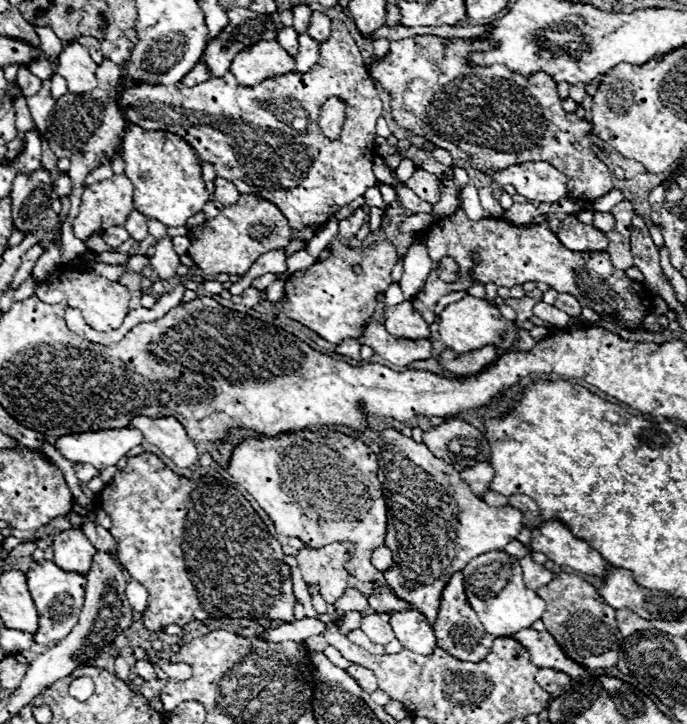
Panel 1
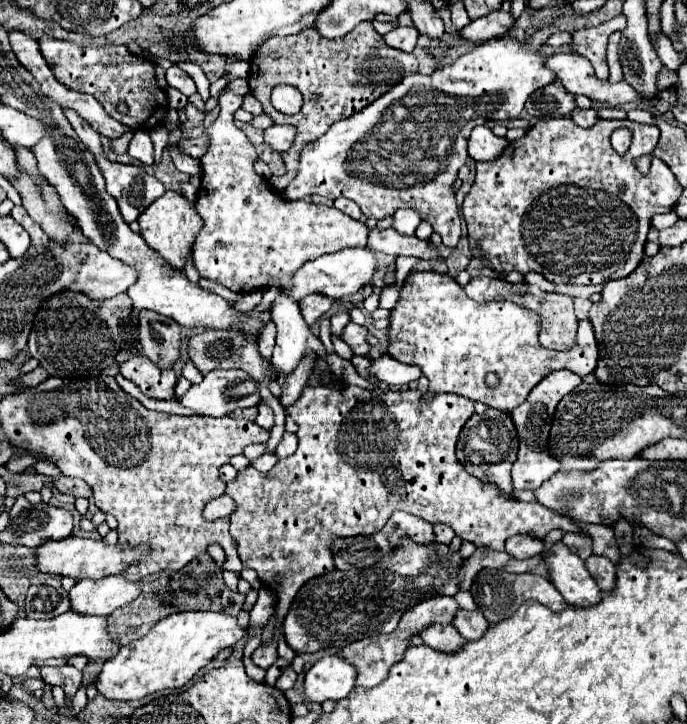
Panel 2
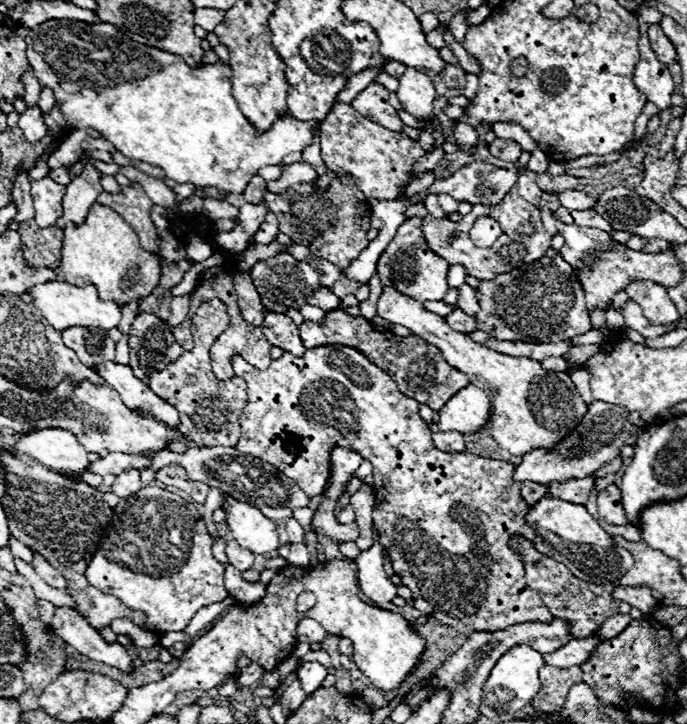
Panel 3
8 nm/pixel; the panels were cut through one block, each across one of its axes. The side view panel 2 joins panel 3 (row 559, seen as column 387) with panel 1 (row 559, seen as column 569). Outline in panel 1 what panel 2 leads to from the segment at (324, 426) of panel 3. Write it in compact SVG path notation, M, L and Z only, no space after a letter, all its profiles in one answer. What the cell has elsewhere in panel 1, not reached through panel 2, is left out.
M524 556L524 558L520 558L518 562L522 564L524 584L526 584L526 588L530 588L530 590L536 590L538 586L548 584L548 582L554 578L554 574L552 574L552 572L550 572L546 566L536 564L536 562L534 562L530 556Z

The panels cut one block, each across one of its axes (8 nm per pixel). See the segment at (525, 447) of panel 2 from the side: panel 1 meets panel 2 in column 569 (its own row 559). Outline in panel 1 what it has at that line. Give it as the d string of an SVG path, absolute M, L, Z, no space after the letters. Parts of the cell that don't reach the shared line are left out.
M382 544L378 550L374 550L374 554L372 554L372 558L370 558L370 560L374 562L374 568L376 568L378 572L386 572L386 570L390 570L390 568L394 566L392 550L390 550L390 548L386 548L384 544Z

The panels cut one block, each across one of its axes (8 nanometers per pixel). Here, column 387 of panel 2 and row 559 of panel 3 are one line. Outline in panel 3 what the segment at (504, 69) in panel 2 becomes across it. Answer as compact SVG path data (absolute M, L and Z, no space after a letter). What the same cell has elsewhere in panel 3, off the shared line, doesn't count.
M144 486L118 502L114 516L106 526L102 546L86 568L86 578L102 592L120 598L128 608L142 610L148 616L148 630L160 632L180 632L190 624L190 618L198 608L228 598L224 588L224 564L212 556L212 538L198 508L158 486Z

